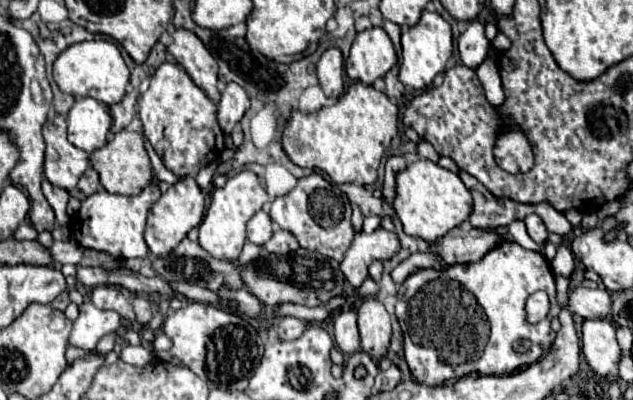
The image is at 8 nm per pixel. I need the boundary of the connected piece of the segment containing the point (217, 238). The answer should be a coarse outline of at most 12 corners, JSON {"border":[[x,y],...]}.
{"border":[[242,170],[212,192],[200,246],[236,260],[248,220],[270,196]]}

